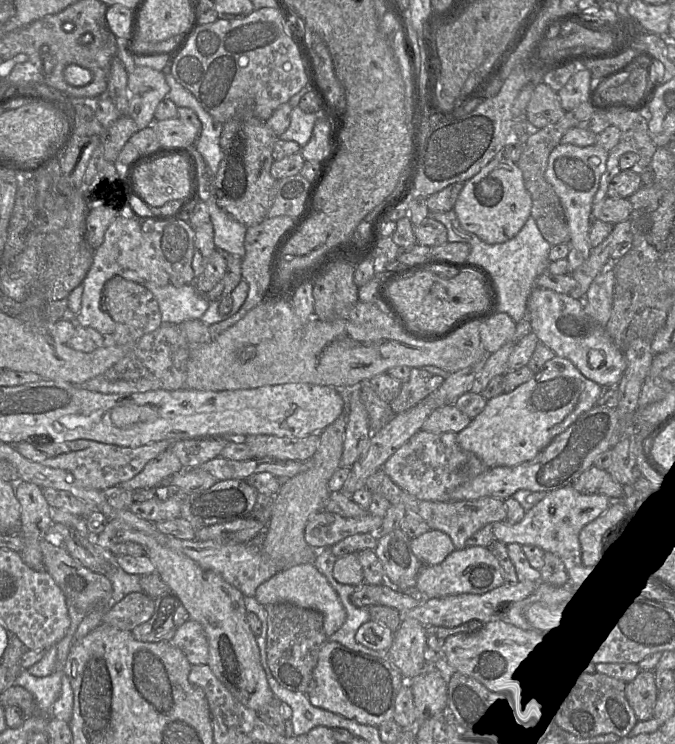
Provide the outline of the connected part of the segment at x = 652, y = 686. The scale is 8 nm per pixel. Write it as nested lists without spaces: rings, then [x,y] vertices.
[[[641,671],[633,681],[626,684],[625,695],[638,721],[653,718],[658,696],[654,671]]]

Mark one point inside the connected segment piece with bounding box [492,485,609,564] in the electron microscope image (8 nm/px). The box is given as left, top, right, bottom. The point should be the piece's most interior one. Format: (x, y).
(553, 524)

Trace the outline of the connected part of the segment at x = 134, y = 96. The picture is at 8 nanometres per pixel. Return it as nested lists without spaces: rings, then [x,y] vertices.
[[[136,66],[134,71],[128,74],[129,107],[127,115],[135,121],[138,130],[153,124],[156,107],[162,99],[168,96],[169,90],[170,87],[162,71],[148,66]]]

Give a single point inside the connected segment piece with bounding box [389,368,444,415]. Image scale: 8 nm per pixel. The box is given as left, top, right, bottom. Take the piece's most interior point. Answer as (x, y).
(421, 383)

